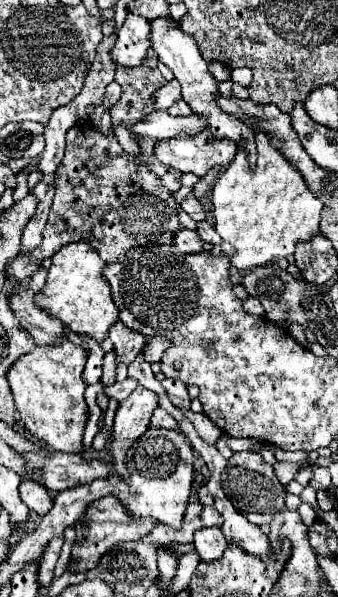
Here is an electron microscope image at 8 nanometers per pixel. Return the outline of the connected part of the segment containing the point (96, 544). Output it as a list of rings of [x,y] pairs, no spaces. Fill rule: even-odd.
[[[105,496],[101,500],[95,500],[87,506],[85,514],[81,516],[83,524],[87,526],[87,534],[83,538],[81,544],[75,544],[71,550],[71,560],[69,560],[69,570],[73,568],[73,564],[77,564],[77,570],[87,572],[91,570],[99,558],[105,554],[107,548],[115,546],[117,542],[125,542],[125,540],[139,540],[143,536],[147,536],[147,532],[151,532],[155,528],[157,522],[151,522],[151,518],[135,518],[133,514],[129,514],[125,510],[125,506],[119,502],[117,496]]]

